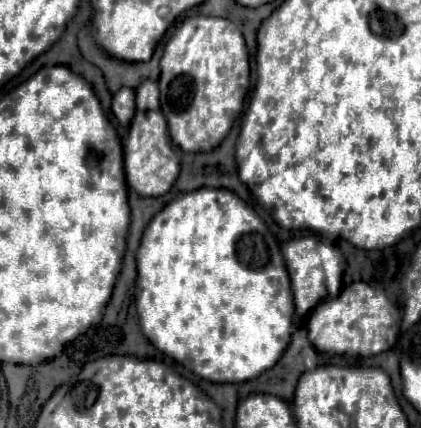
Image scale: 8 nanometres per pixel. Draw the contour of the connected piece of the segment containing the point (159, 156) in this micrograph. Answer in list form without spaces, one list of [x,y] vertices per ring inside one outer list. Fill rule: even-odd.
[[[136,112],[128,138],[124,142],[124,170],[128,188],[140,196],[166,194],[180,174],[180,156],[174,152],[168,136],[168,124],[162,112]]]

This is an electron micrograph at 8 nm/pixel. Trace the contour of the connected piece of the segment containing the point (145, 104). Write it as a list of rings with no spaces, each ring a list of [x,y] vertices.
[[[144,80],[136,90],[136,108],[150,110],[158,106],[158,84],[154,80]]]

